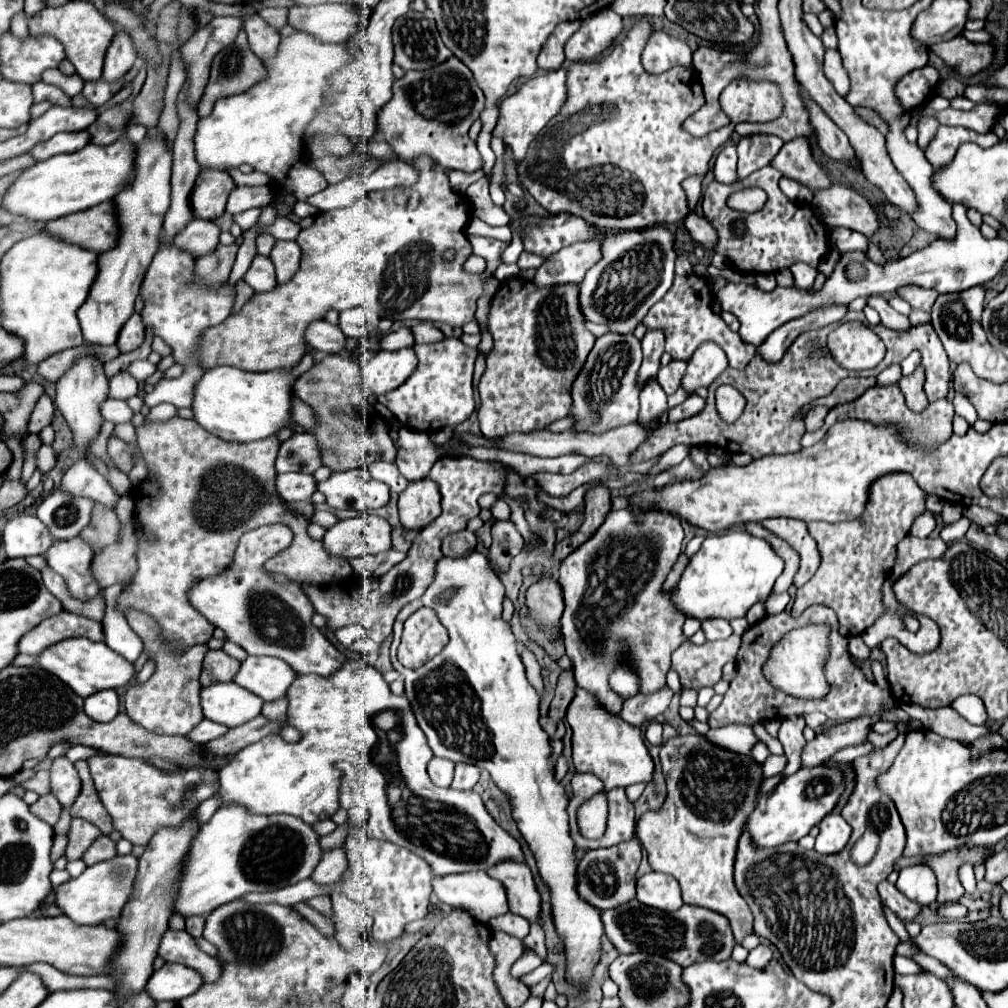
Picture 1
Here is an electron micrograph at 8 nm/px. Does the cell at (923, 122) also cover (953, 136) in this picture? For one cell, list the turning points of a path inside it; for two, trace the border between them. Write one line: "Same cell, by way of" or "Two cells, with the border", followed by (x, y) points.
Two cells, with the border (924, 150), (927, 146), (929, 146), (930, 141), (932, 141), (932, 139), (934, 138), (934, 135), (937, 133), (938, 127), (941, 124)

